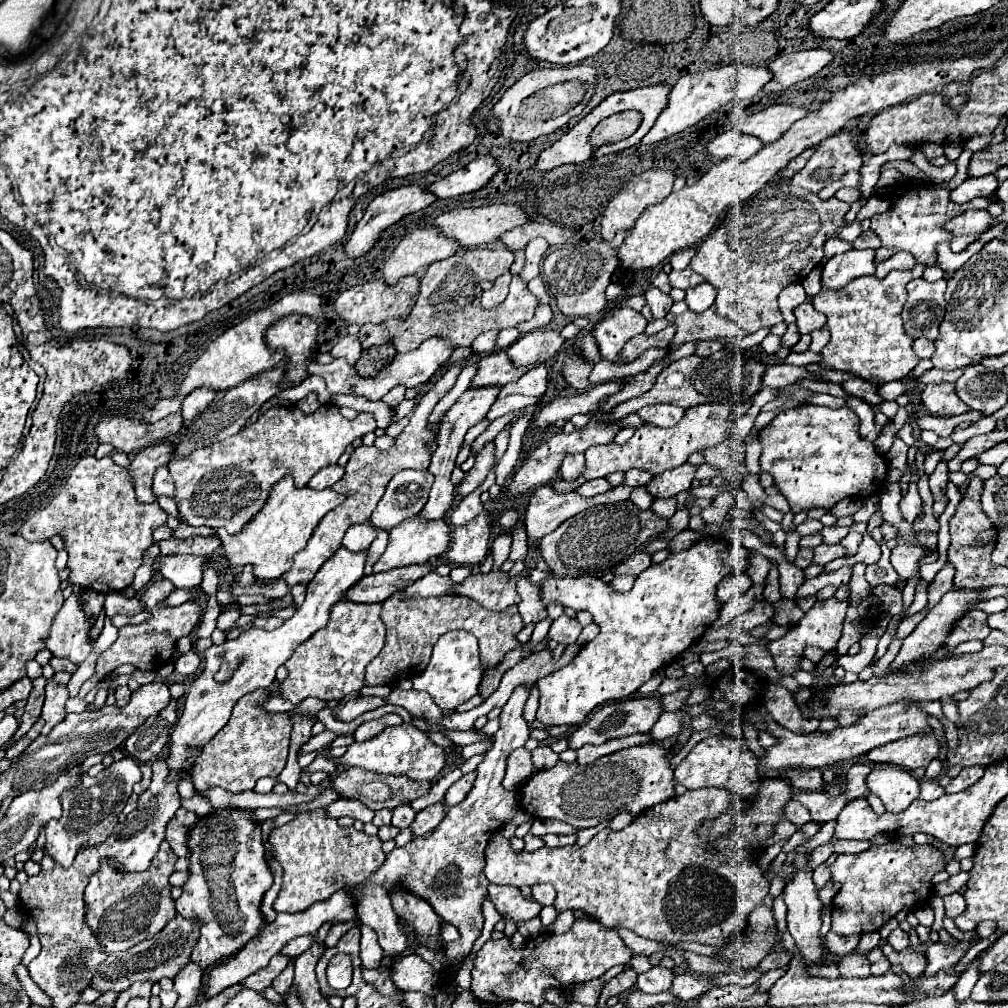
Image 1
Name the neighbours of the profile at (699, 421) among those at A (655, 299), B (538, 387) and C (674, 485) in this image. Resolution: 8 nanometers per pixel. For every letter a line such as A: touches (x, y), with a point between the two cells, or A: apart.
A: apart
B: apart
C: touches (671, 468)

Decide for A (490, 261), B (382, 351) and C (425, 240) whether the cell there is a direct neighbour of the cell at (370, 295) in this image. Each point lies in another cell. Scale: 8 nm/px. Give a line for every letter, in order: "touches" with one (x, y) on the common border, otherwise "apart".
A: touches (398, 317)
B: apart
C: touches (397, 282)

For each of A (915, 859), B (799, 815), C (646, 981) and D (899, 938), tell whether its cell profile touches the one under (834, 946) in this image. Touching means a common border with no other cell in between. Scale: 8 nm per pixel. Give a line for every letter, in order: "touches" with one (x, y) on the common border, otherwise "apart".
A: touches (843, 934)
B: apart
C: apart
D: apart

